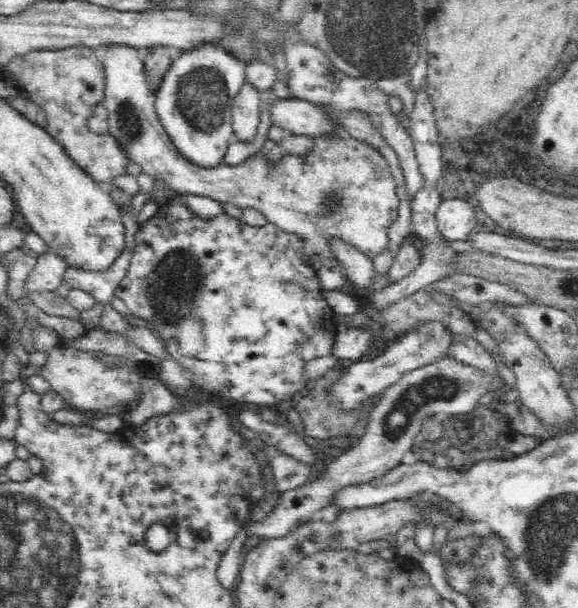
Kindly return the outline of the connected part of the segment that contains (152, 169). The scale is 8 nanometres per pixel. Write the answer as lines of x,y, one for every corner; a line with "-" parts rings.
103,43
99,46
105,49
103,64
106,90
102,104
108,111
109,132
129,150
131,158
143,168
144,176
151,174
157,179
164,179
170,190
177,195
208,196
221,202
232,202
239,208
252,206
264,214
267,221
289,233
297,234
310,250
319,254
332,255
327,254
325,237
342,237
370,258
383,252
390,252
391,238
388,230
389,225
397,218
400,199
388,164
369,145
355,138
345,137
342,143
315,139
315,151
309,154
309,157
294,157
289,154
287,161
283,161
282,167
271,173
257,160
251,161
250,164
235,166
224,163
214,167
199,166
179,152
159,121
154,106
155,94
149,90
150,80
144,68
145,52
121,43

